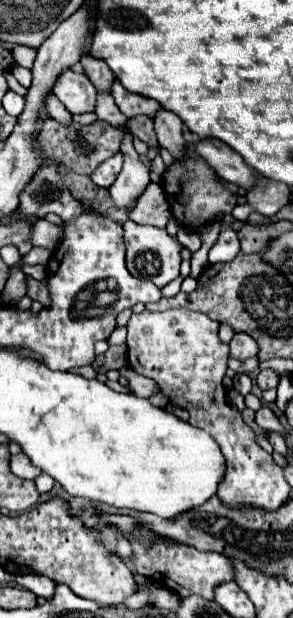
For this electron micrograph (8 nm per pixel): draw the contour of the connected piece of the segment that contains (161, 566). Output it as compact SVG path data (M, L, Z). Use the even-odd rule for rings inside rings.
M132 540L130 542L134 548L134 558L132 566L138 574L146 576L152 582L160 582L162 586L170 588L174 594L184 596L202 596L206 600L214 600L214 588L226 582L232 582L232 562L216 552L200 552L192 546L184 544L154 544L152 548L144 548L140 542Z

